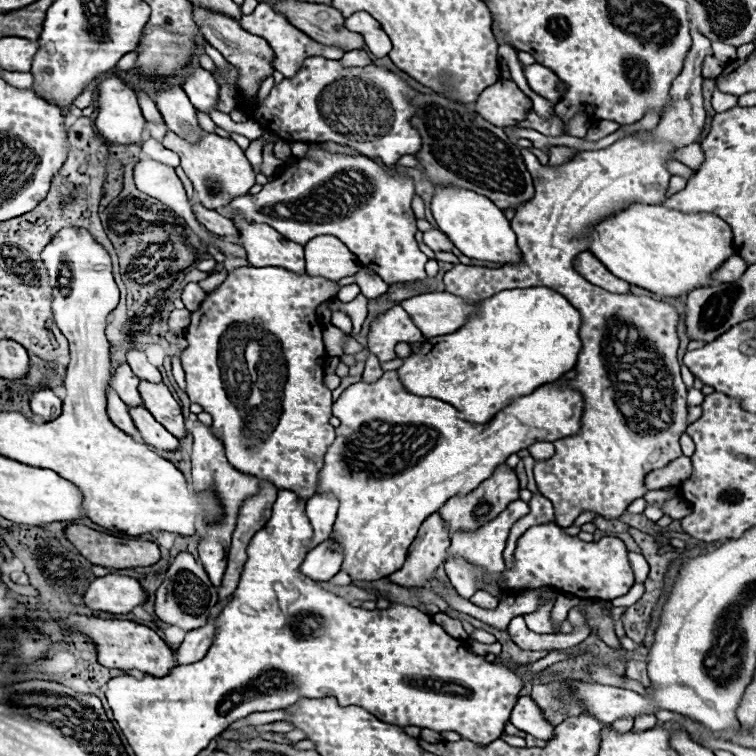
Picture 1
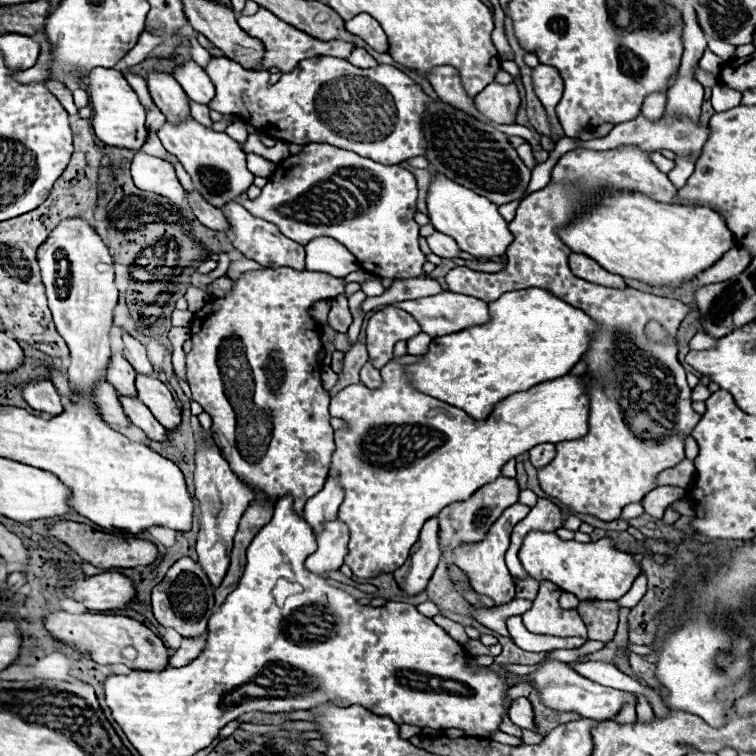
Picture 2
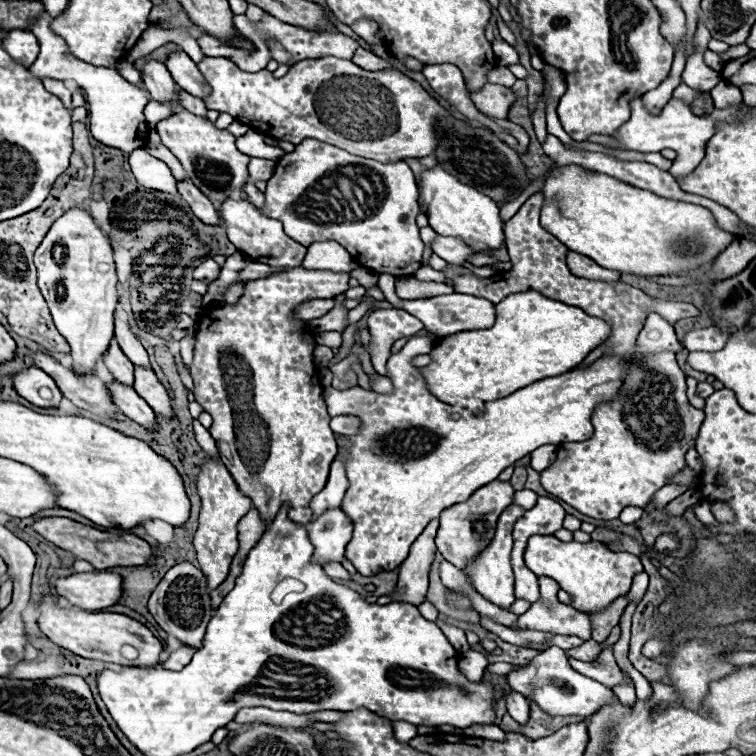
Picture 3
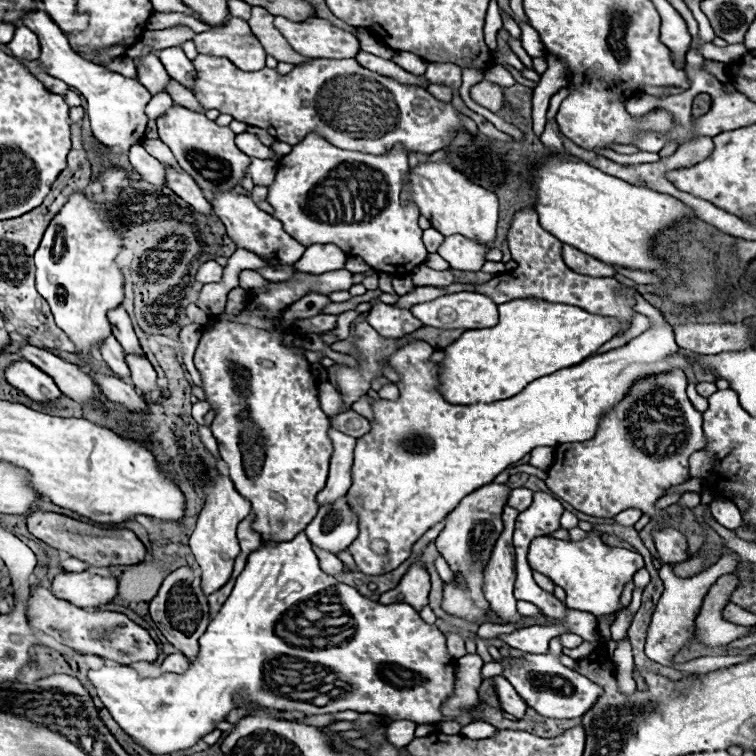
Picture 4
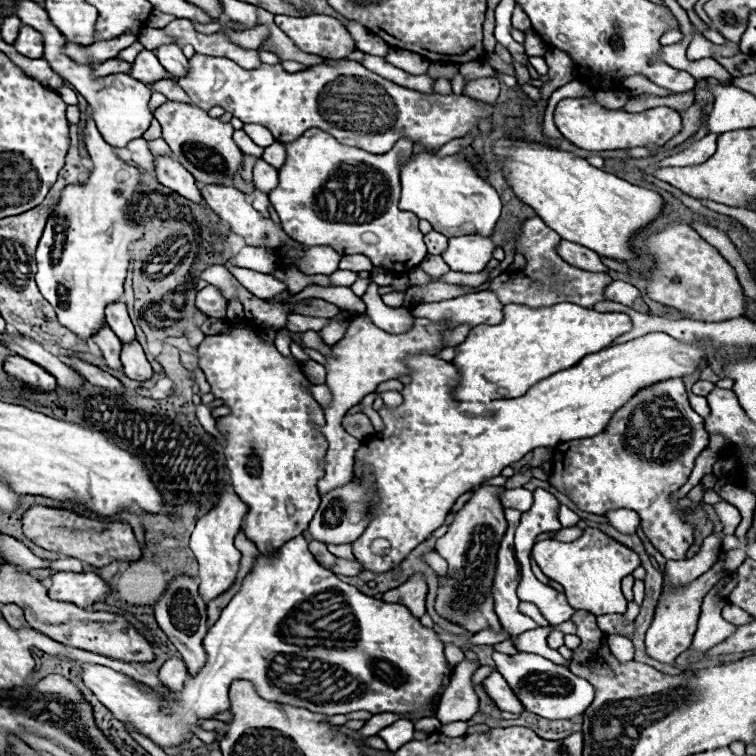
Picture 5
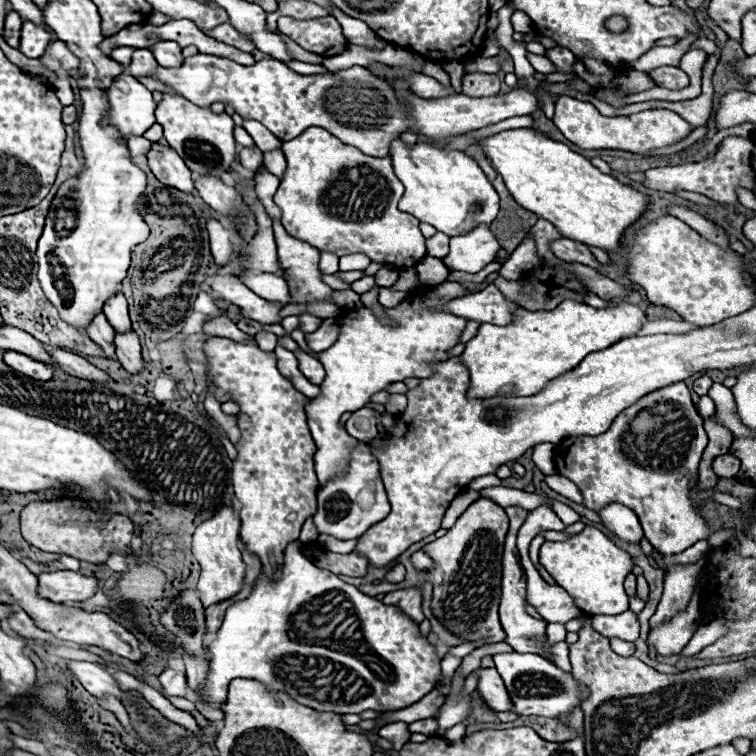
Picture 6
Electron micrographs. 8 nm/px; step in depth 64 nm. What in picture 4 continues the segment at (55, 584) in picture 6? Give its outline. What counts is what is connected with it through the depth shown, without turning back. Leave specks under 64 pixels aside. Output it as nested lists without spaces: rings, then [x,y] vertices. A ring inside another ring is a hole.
[[[62,572],[52,580],[52,594],[80,608],[108,604],[116,596],[116,580],[92,572]]]

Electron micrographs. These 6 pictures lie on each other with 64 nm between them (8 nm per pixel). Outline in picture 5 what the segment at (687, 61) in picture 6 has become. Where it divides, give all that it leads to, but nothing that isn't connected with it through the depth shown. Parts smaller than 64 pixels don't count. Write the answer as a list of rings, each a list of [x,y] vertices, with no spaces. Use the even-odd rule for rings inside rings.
[[[694,25],[692,27],[692,44],[688,46],[688,60],[690,62],[698,62],[702,58],[710,58],[712,54],[718,54],[718,56],[724,56],[724,58],[730,58],[730,56],[736,54],[736,50],[732,50],[728,46],[716,46],[716,44],[712,44],[710,40],[706,40],[704,36],[698,34],[698,30]]]

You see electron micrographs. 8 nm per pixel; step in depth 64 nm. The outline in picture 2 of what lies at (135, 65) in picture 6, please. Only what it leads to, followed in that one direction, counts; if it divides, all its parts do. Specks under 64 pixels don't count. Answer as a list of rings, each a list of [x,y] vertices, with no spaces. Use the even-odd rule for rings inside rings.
[[[150,68],[146,82],[154,104],[166,114],[168,122],[178,124],[190,116],[188,96],[168,72],[162,72],[160,68]]]

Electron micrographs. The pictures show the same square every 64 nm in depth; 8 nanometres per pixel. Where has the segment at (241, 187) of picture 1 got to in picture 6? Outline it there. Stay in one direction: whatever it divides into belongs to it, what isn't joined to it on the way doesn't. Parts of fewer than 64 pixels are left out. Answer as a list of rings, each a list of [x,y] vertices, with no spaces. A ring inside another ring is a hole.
[[[164,92],[164,98],[158,102],[156,108],[156,120],[158,124],[162,124],[164,138],[168,140],[168,144],[182,156],[182,160],[194,174],[224,176],[226,172],[230,172],[228,168],[234,164],[238,148],[232,136],[234,122],[226,112],[214,114],[208,106],[202,108],[178,94]]]

